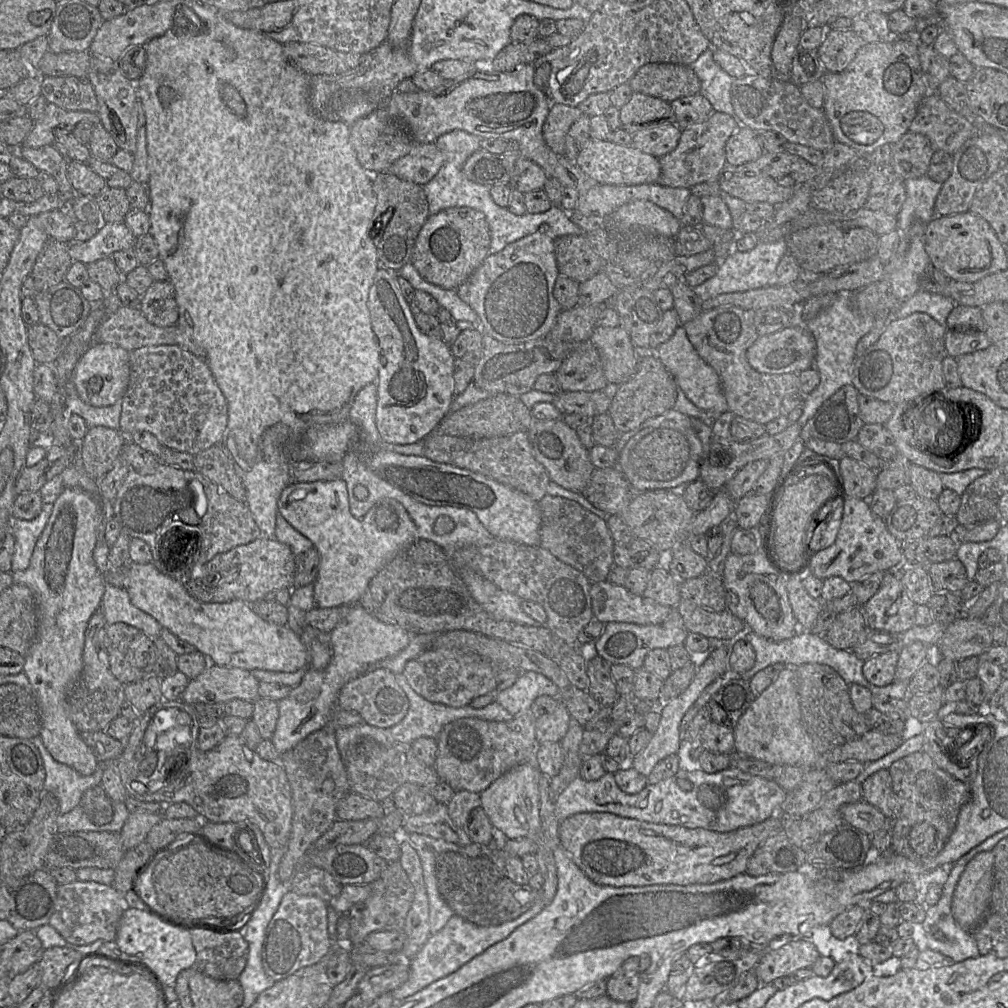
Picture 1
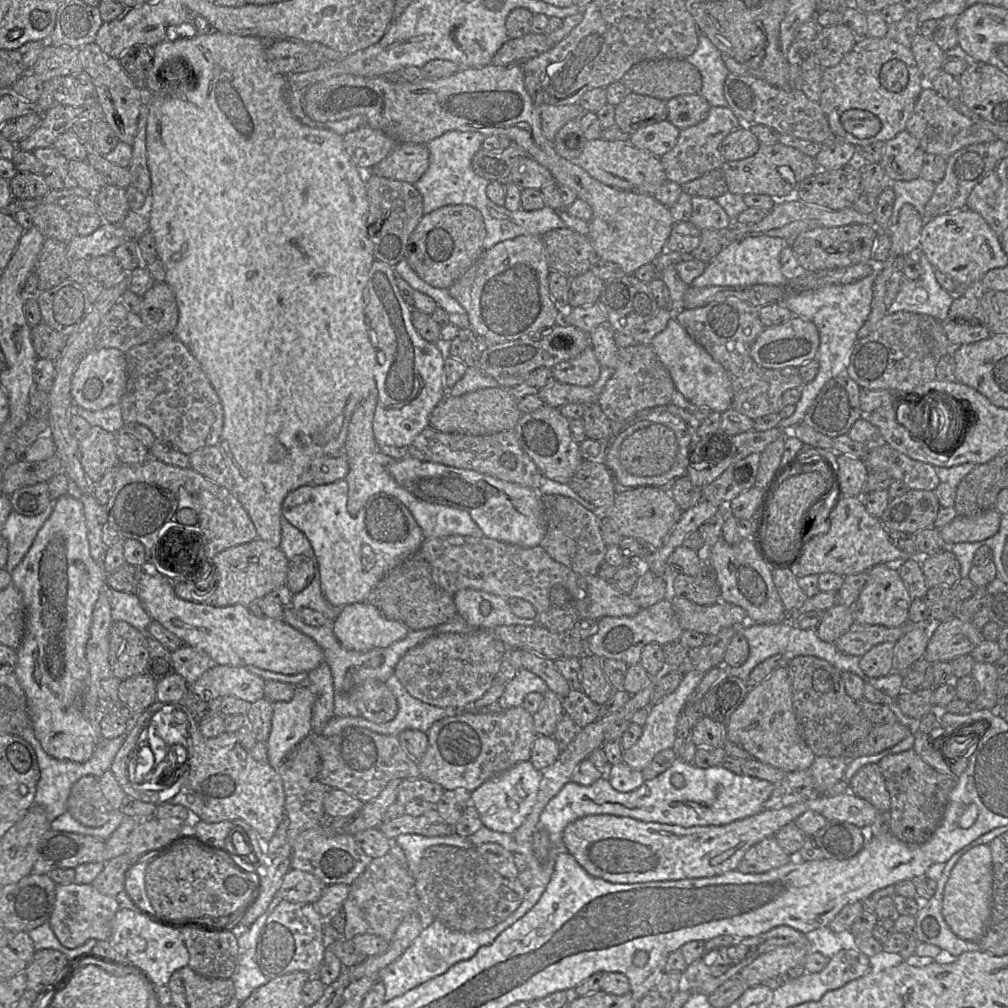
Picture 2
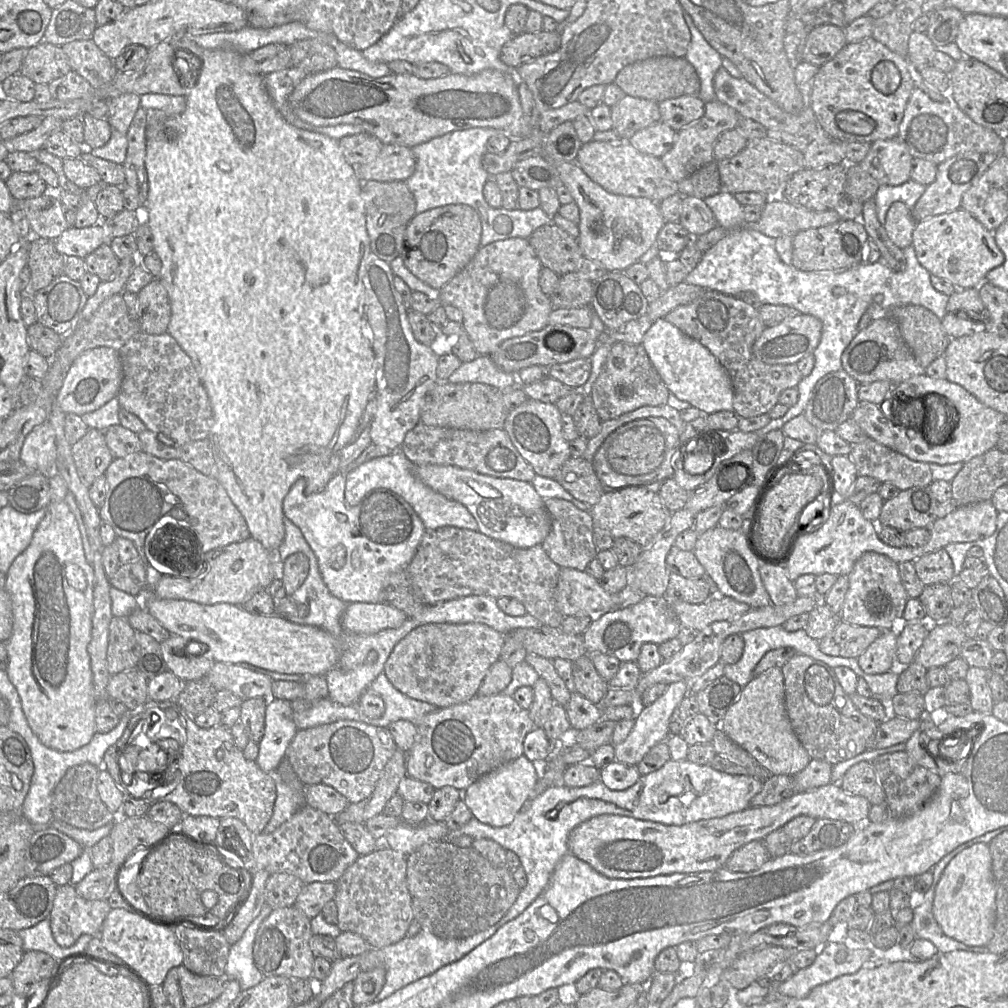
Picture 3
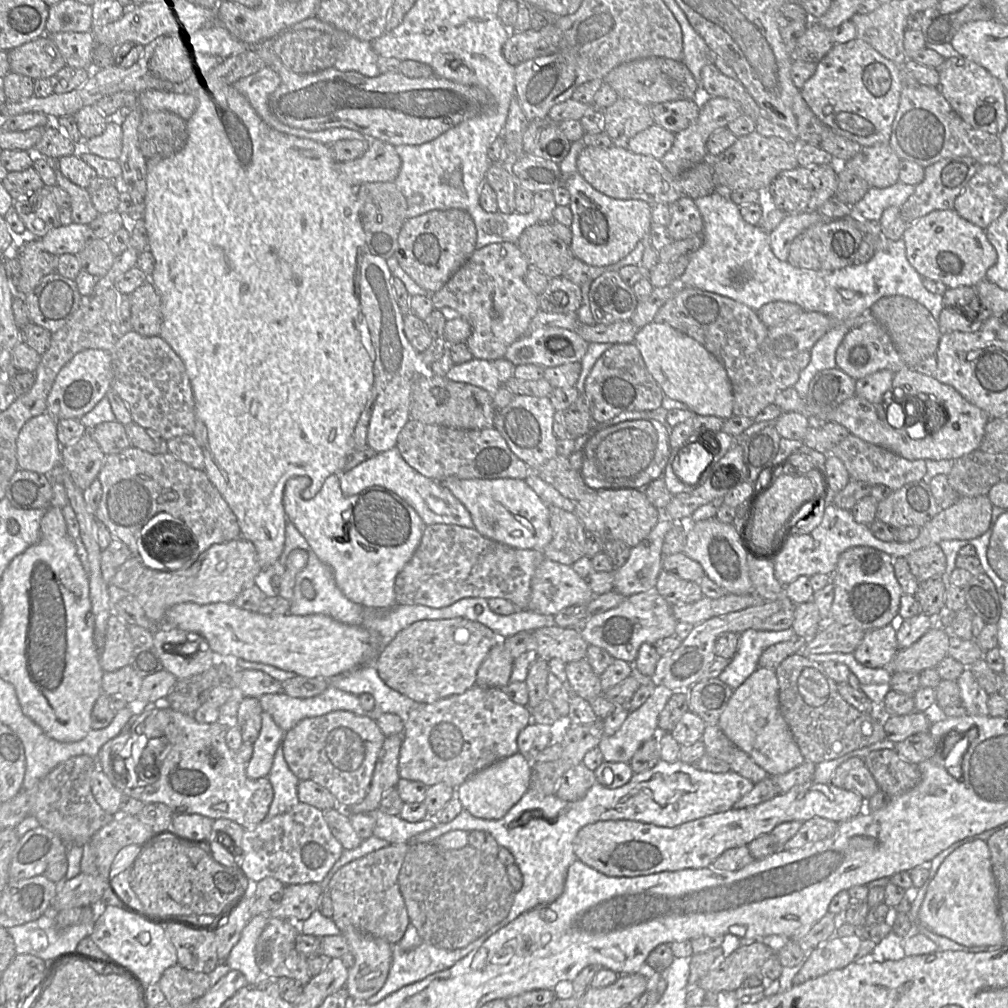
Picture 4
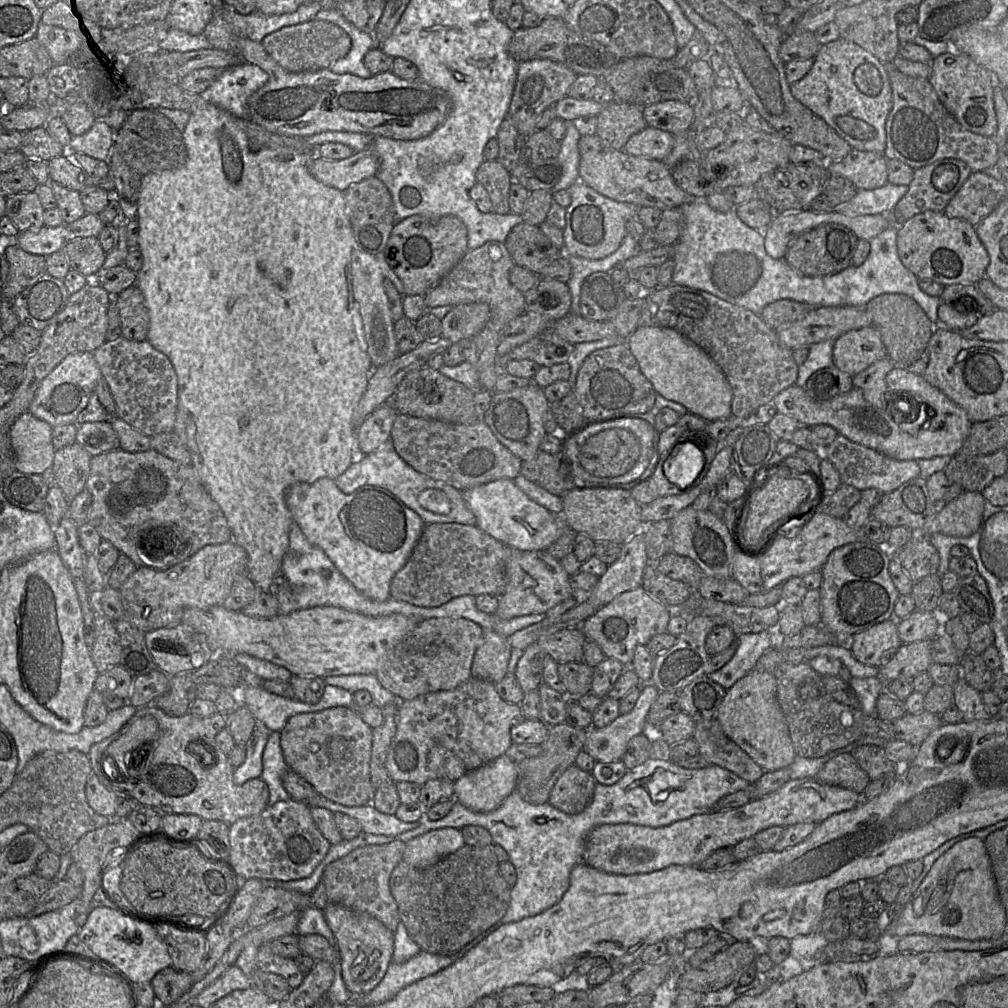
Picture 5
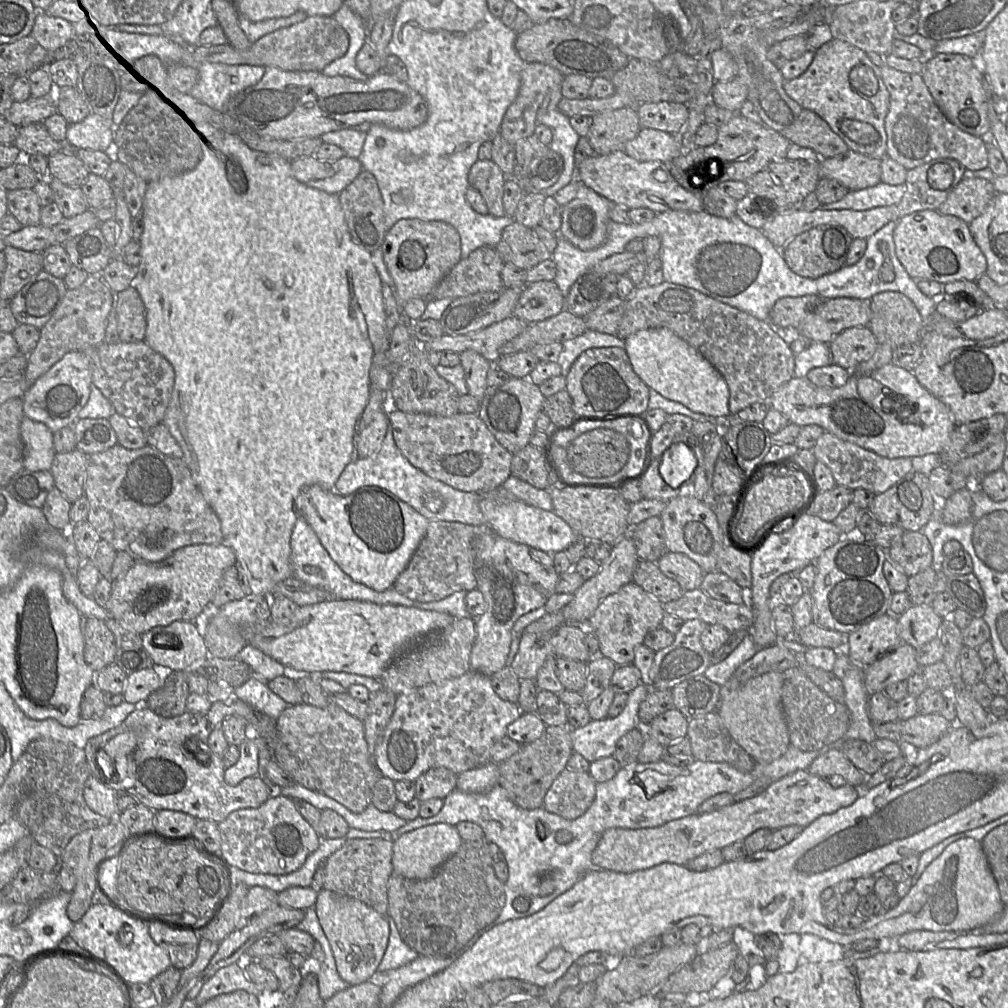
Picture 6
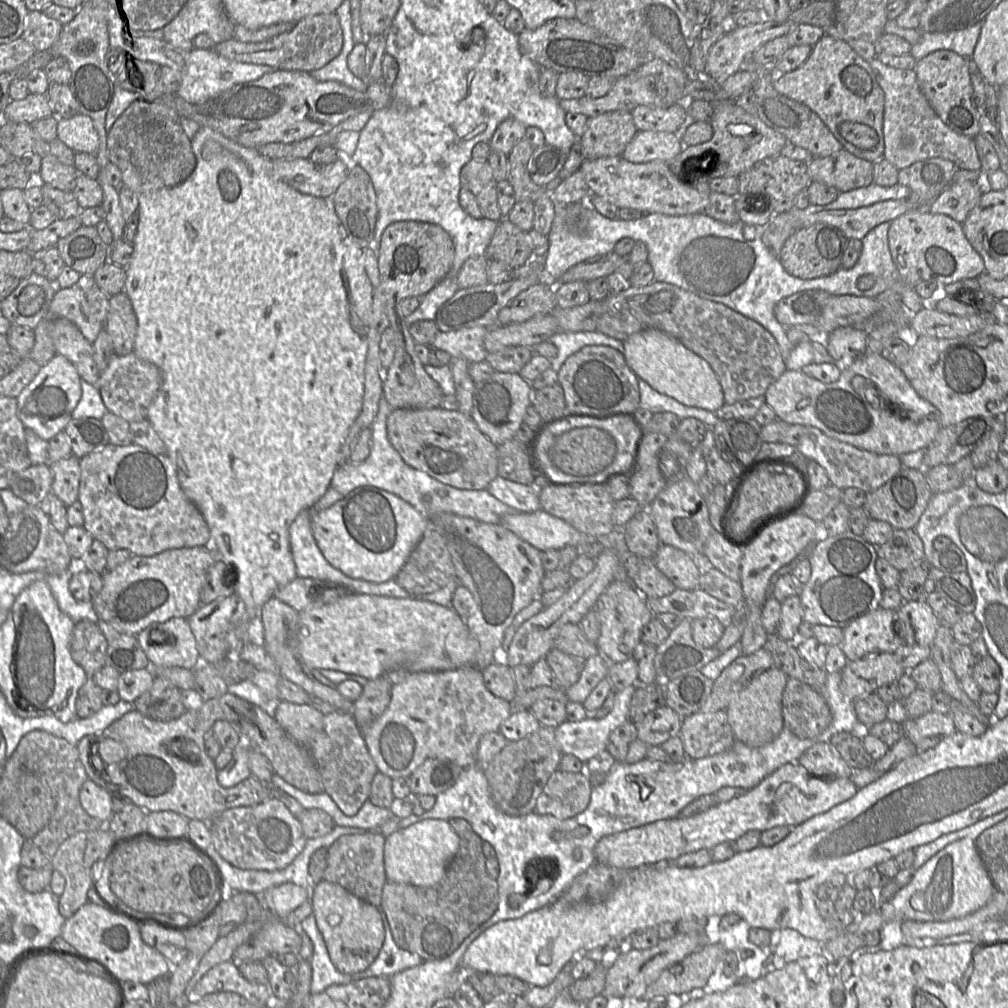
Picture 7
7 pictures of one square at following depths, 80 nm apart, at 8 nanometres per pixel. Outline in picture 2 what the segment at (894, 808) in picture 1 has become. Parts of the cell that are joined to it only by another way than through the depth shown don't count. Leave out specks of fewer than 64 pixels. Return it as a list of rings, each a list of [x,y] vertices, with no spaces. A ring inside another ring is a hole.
[[[868,764],[858,770],[848,782],[854,795],[869,801],[879,812],[889,812],[890,795],[878,764]]]

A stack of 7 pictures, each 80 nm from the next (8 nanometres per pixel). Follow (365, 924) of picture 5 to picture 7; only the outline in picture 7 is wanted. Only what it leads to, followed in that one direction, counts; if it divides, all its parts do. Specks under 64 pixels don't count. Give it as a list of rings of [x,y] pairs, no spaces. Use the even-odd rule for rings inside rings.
[[[325,879],[314,885],[312,906],[317,927],[334,966],[345,974],[355,974],[367,969],[378,956],[385,939],[383,916],[378,908],[341,885]]]

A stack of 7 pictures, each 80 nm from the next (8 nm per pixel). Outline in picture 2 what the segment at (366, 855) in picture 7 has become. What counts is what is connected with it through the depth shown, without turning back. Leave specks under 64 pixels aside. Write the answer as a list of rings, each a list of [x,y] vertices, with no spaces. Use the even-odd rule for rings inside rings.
[[[390,852],[372,859],[349,887],[348,897],[342,908],[346,919],[343,939],[347,941],[357,935],[371,934],[391,942],[404,918],[417,912],[419,908],[419,898],[411,872]]]

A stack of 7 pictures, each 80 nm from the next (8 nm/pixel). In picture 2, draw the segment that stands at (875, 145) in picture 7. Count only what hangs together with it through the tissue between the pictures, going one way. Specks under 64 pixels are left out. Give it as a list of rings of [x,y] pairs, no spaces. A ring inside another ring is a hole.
[[[861,37],[840,63],[823,68],[819,105],[835,138],[866,146],[886,142],[905,130],[925,86],[911,48],[888,37]]]

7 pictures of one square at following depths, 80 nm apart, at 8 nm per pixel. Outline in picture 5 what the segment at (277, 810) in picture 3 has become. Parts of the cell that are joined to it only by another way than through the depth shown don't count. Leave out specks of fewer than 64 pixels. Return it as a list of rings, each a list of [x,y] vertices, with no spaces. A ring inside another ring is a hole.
[[[271,731],[262,755],[263,770],[261,778],[269,788],[270,807],[279,801],[291,799],[283,786],[283,778],[290,771],[280,747],[280,732]]]

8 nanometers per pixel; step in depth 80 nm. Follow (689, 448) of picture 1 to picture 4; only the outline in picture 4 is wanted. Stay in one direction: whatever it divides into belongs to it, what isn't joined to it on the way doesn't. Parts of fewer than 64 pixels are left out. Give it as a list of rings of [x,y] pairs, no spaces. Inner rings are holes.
[[[628,420],[601,431],[593,428],[584,444],[580,473],[585,484],[593,490],[623,486],[643,489],[652,481],[663,477],[671,455],[670,427],[657,420]]]

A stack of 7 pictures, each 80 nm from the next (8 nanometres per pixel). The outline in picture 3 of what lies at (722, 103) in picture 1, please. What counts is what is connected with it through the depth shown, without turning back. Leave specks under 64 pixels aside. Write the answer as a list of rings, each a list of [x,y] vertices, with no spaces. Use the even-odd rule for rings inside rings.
[[[684,11],[683,15],[691,33],[691,42],[685,58],[694,66],[699,76],[699,97],[705,103],[714,101],[716,100],[714,76],[722,67],[722,56],[706,41],[689,13]]]

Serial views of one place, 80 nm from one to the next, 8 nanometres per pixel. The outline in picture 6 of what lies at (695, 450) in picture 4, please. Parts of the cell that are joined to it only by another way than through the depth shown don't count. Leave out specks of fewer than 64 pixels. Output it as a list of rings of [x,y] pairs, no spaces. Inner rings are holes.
[[[673,443],[662,454],[660,475],[671,487],[681,489],[693,475],[698,460],[694,451],[685,443]]]

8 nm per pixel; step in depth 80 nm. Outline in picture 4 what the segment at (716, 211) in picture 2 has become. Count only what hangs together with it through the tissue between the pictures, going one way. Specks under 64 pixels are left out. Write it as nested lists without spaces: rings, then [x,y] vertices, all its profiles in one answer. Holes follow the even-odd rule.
[[[682,196],[670,204],[671,220],[666,226],[672,241],[685,240],[701,234],[703,220],[693,199]]]

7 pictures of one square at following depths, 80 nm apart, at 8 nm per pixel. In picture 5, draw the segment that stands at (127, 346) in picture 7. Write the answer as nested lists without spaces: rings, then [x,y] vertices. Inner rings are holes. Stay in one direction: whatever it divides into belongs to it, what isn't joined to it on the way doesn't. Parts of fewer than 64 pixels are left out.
[[[135,285],[114,297],[121,321],[121,336],[128,340],[147,339],[150,316],[142,292]]]

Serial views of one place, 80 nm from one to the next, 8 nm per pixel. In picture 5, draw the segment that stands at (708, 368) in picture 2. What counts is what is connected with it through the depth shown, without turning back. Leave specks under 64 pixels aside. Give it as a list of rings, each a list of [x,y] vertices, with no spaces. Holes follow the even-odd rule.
[[[638,327],[627,344],[636,358],[640,371],[656,392],[667,400],[685,406],[689,412],[707,421],[729,418],[732,388],[716,362],[697,344],[669,327]]]

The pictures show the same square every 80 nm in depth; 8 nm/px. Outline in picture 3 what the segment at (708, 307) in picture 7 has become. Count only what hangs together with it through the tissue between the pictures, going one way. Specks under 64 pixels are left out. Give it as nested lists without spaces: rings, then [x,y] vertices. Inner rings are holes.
[[[705,290],[689,304],[666,314],[664,319],[706,347],[726,369],[733,387],[733,411],[739,417],[768,414],[778,403],[781,392],[797,387],[802,379],[796,364],[769,365],[754,356],[753,345],[766,326],[753,303],[715,290]]]

